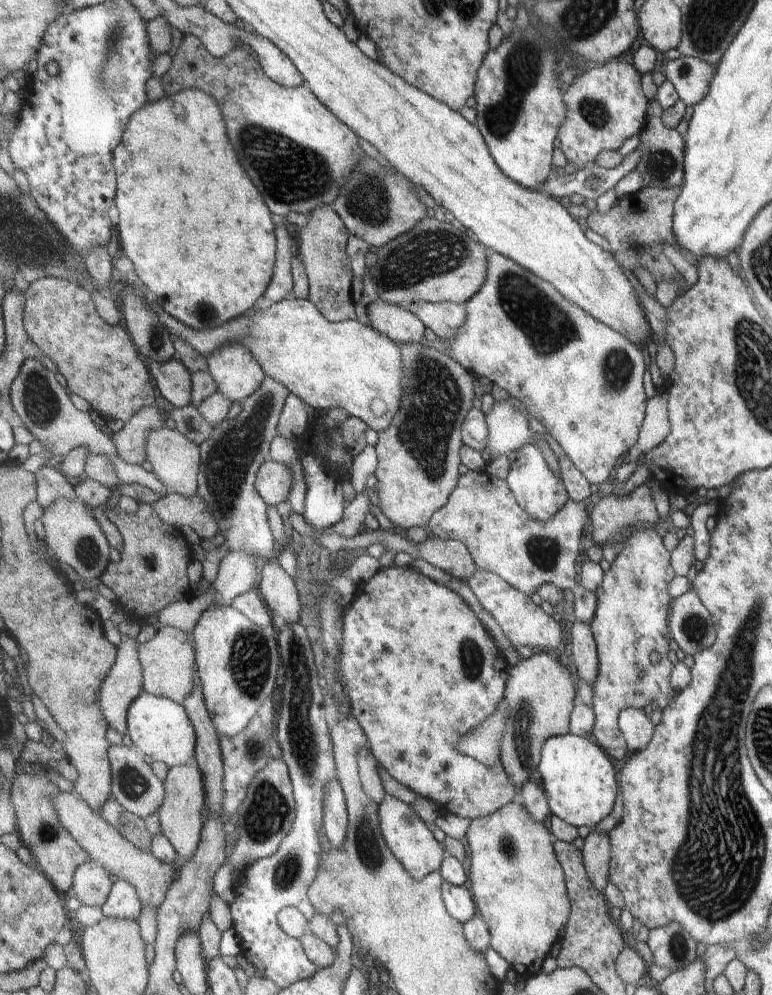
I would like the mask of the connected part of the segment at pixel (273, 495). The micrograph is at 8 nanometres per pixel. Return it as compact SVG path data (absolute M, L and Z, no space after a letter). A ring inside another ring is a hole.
M272 459L262 464L256 482L259 494L271 507L285 502L293 490L293 470Z

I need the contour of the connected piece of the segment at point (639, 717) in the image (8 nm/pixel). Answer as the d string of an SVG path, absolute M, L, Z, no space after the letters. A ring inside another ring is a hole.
M629 707L621 712L619 724L631 754L645 750L652 743L656 726L653 726L648 710Z

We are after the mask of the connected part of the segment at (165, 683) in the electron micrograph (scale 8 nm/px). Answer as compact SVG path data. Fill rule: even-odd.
M166 626L158 631L151 640L141 643L138 648L143 667L144 690L150 695L167 697L183 704L194 691L198 667L194 647L189 644L193 636L183 629Z

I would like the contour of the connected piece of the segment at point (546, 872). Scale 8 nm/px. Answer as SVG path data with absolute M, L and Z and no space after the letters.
M517 801L486 817L472 820L466 834L470 857L472 895L492 936L492 948L517 973L519 978L538 975L544 960L557 951L563 930L570 919L572 904L566 874L555 850L558 838L544 823L535 822Z

